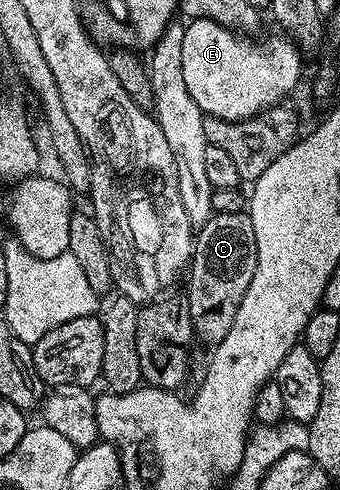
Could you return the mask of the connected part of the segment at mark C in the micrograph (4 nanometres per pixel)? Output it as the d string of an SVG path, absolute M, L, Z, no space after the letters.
M248 212L243 213L214 213L209 218L208 223L200 226L196 230L195 240L193 242L193 260L191 268L187 273L187 281L189 277L189 298L187 304L189 307L189 317L193 321L196 332L203 340L209 344L209 347L215 347L223 339L227 339L227 331L231 331L231 323L235 323L235 311L239 311L239 303L243 303L243 295L247 295L247 287L251 287L251 275L255 275L255 263L257 262L257 244L255 243L255 227L251 223Z

